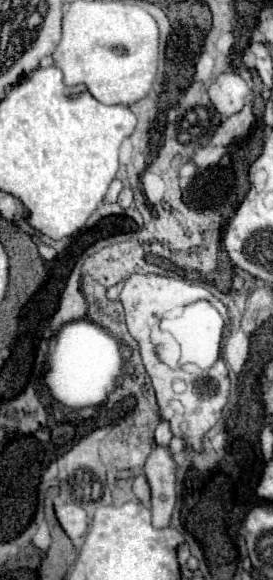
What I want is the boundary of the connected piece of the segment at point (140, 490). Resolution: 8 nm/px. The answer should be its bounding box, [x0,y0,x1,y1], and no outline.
[134,476,150,506]

